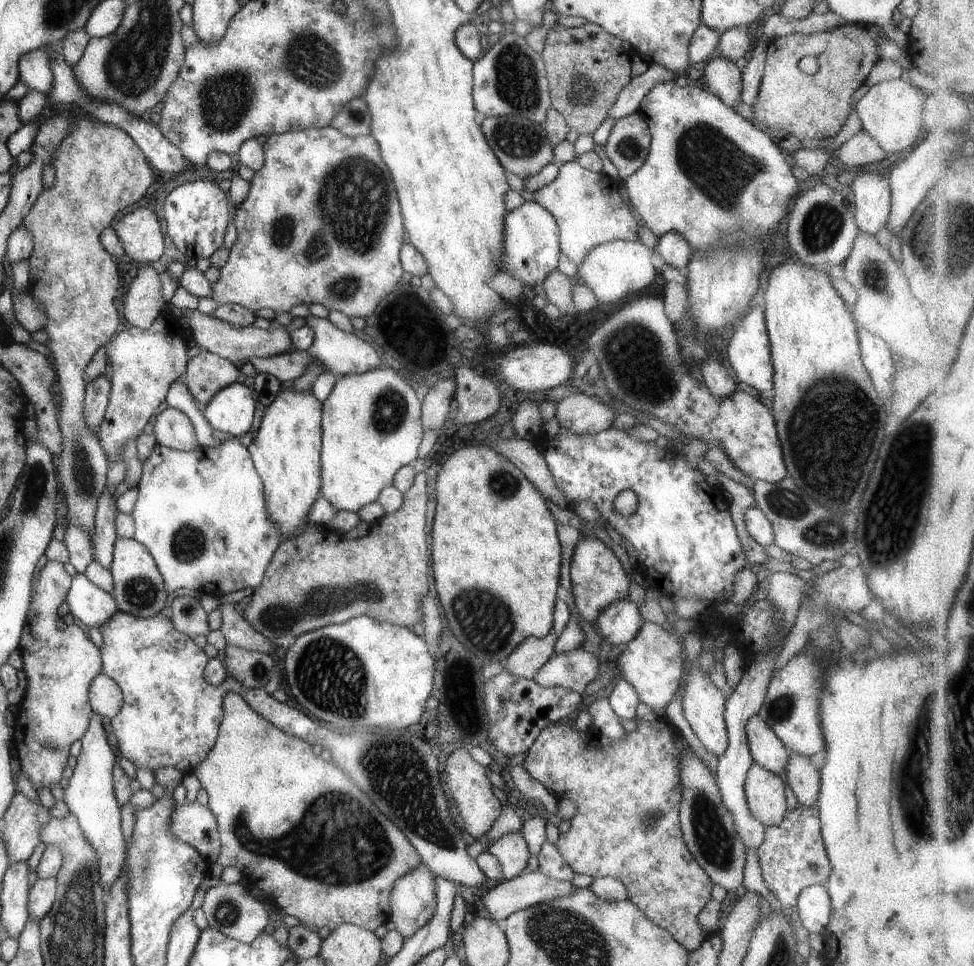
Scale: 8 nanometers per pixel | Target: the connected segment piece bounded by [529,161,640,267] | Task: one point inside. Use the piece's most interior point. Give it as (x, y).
(589, 210)

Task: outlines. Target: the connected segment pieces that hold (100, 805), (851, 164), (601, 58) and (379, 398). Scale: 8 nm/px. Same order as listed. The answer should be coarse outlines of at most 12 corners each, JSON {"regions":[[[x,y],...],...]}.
{"regions":[[[92,712],[63,800],[97,852],[101,885],[127,843],[113,787],[116,756]],[[864,130],[835,150],[845,169],[866,168],[889,156]],[[594,23],[554,27],[551,103],[579,136],[631,83],[632,54]],[[385,366],[337,377],[322,403],[319,496],[374,502],[425,430]]]}

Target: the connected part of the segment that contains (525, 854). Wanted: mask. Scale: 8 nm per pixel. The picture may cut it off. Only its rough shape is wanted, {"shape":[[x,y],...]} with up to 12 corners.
{"shape":[[522,831],[487,852],[500,861],[502,881],[518,876],[531,857]]}

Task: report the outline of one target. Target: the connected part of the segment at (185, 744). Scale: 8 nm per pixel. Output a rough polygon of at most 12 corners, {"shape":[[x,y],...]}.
{"shape":[[168,611],[99,626],[111,719],[137,769],[190,773],[230,691],[286,734],[316,724],[230,674]]}

